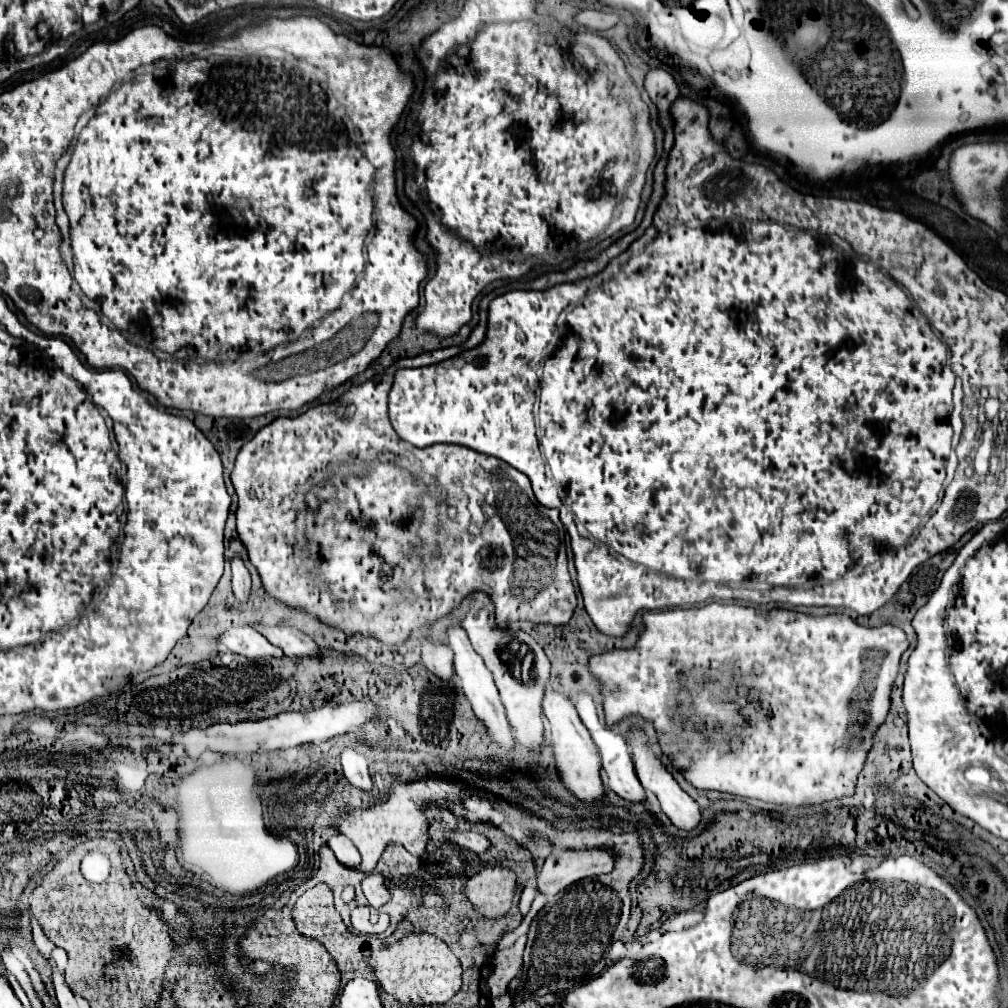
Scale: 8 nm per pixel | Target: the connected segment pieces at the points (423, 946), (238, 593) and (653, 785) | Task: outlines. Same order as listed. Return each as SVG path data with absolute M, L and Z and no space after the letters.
M428 932L406 934L400 942L374 950L368 956L368 962L380 982L380 988L402 1004L446 1004L462 984L462 968L458 958L438 936Z
M240 556L232 558L232 588L234 596L244 602L250 596L250 574Z
M632 728L632 732L630 732L630 750L632 750L632 760L634 760L634 768L636 768L638 780L642 782L642 786L646 790L654 792L654 796L660 800L662 810L668 814L668 818L674 822L674 826L678 826L682 830L692 830L694 826L698 826L698 822L700 822L700 806L696 804L696 800L692 796L688 796L678 786L674 776L668 772L666 764L654 752L650 752L648 738L646 738L646 734L640 728Z

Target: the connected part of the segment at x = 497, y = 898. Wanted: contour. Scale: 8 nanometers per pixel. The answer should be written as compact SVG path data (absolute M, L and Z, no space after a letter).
M484 866L462 886L468 902L484 918L500 918L512 906L516 874L504 866Z

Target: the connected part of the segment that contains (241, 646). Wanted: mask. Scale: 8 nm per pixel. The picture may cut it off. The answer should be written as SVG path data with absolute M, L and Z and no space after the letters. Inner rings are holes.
M232 626L222 636L218 636L218 642L224 644L228 650L250 658L250 660L264 660L264 658L280 658L282 650L272 646L260 632L256 632L250 626Z

